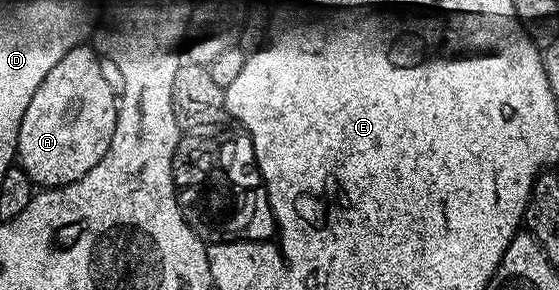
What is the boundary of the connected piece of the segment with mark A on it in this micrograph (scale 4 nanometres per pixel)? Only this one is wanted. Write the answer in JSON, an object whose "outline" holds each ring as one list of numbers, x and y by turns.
{"outline":[[83,44,69,50,56,64,56,68,52,68,52,72,40,80,40,88,36,88,36,96,32,96,28,112,24,112,24,120,20,120,16,162,35,187,57,188,79,182,89,170,100,164,104,152,108,152,112,144,118,103,112,88,108,88,108,84,104,84,104,76,100,76,99,55,88,47]]}

